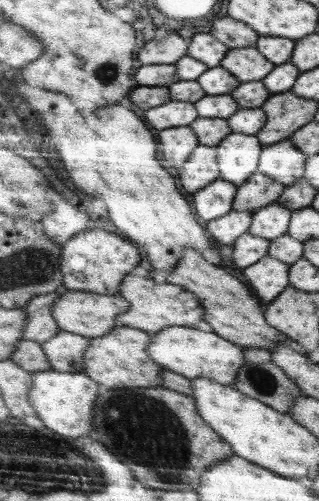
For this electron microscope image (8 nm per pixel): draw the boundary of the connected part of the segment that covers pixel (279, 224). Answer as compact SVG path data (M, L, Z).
M276 203L252 213L252 222L248 233L268 241L283 237L291 224L292 210L279 206Z

